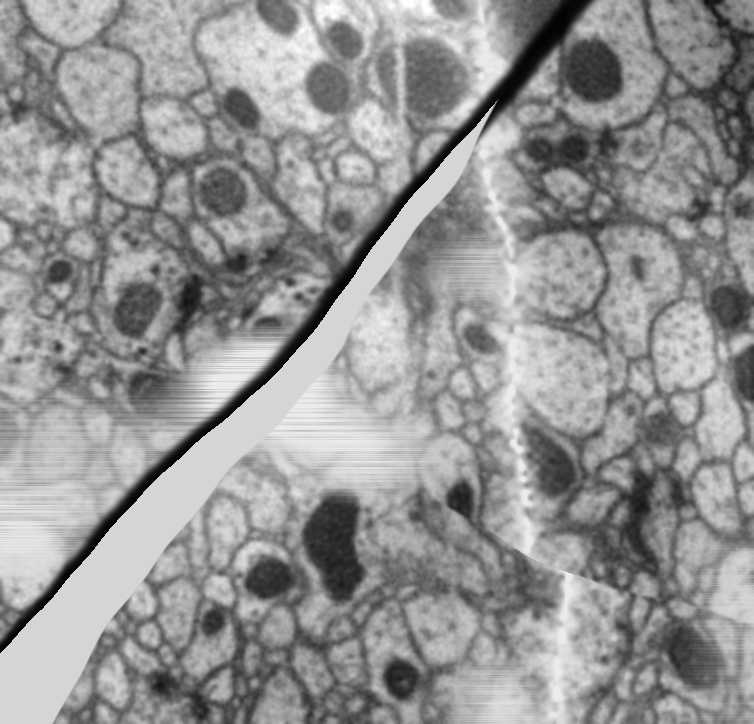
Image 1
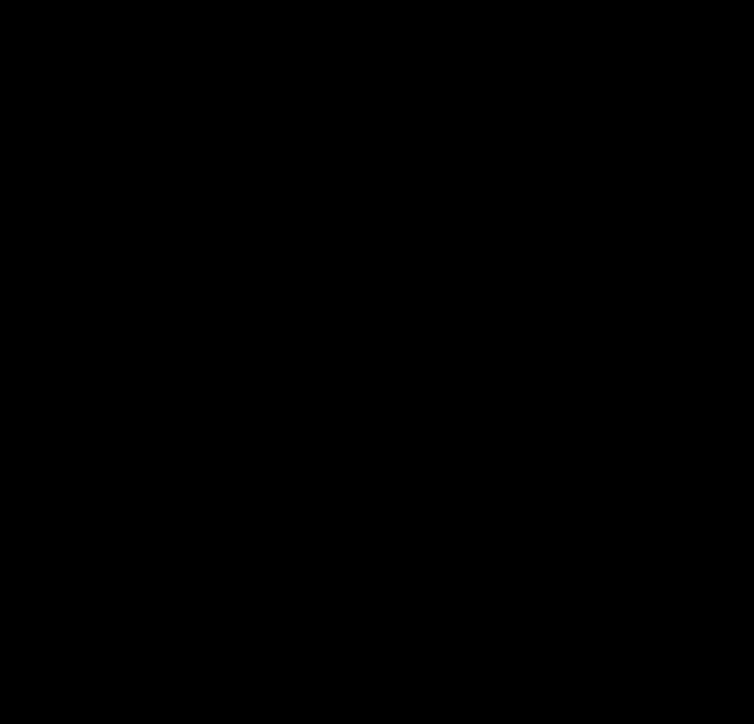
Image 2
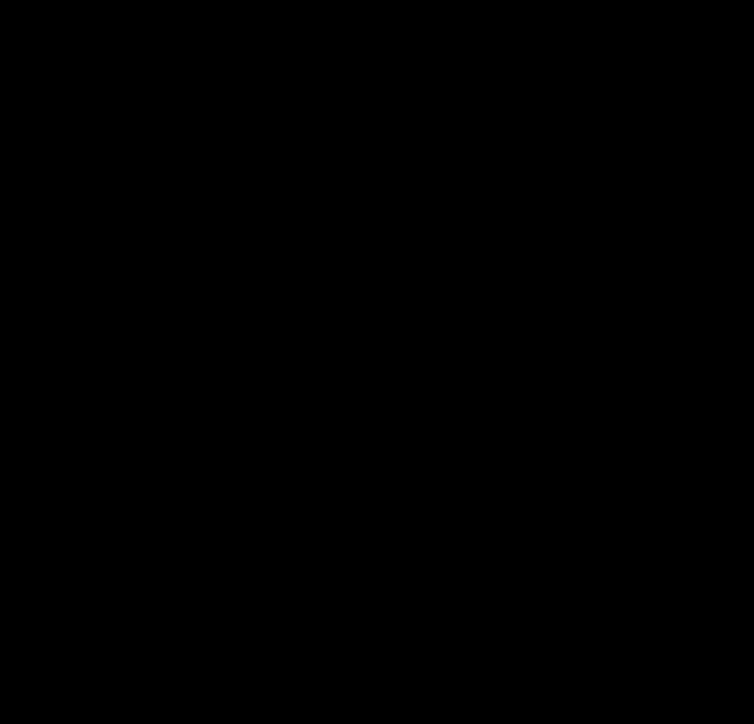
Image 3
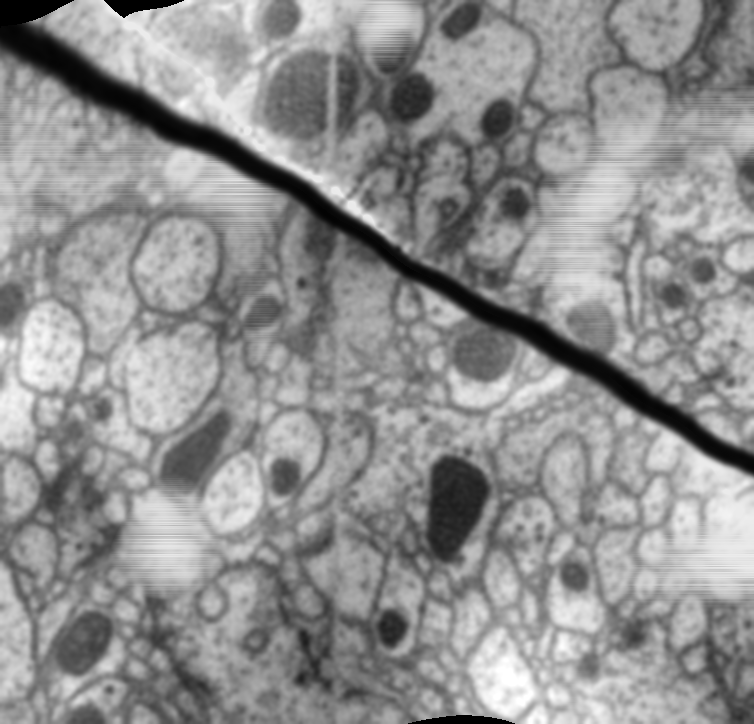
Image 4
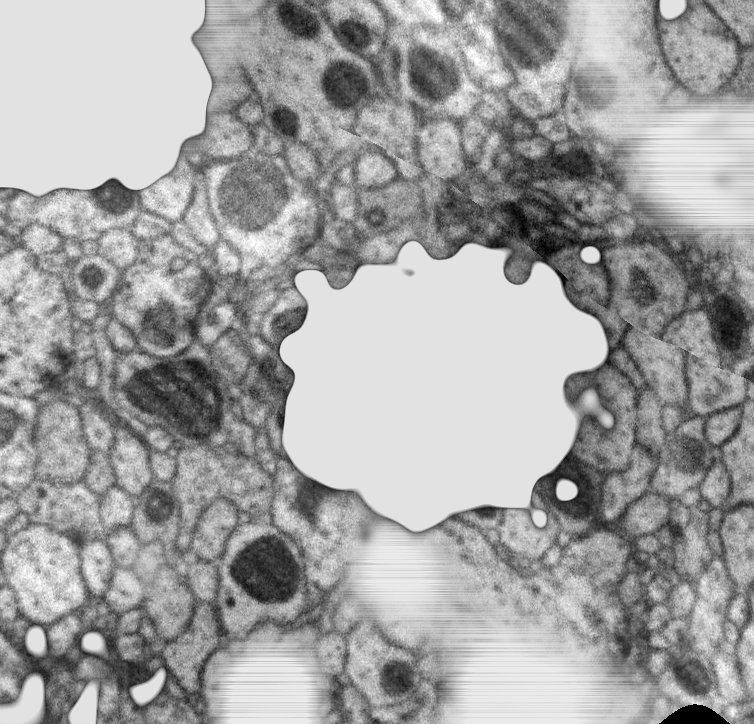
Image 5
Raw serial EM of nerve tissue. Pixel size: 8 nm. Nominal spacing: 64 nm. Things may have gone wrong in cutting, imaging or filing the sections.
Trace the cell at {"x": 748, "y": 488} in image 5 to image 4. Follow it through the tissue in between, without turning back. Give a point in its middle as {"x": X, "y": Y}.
{"x": 9, "y": 424}

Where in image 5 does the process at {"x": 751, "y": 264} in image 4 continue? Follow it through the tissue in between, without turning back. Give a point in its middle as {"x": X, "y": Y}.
{"x": 40, "y": 239}

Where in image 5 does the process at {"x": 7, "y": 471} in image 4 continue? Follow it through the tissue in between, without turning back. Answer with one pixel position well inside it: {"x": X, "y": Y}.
{"x": 750, "y": 545}

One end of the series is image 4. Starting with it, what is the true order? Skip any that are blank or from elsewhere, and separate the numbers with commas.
4, 1, 5

